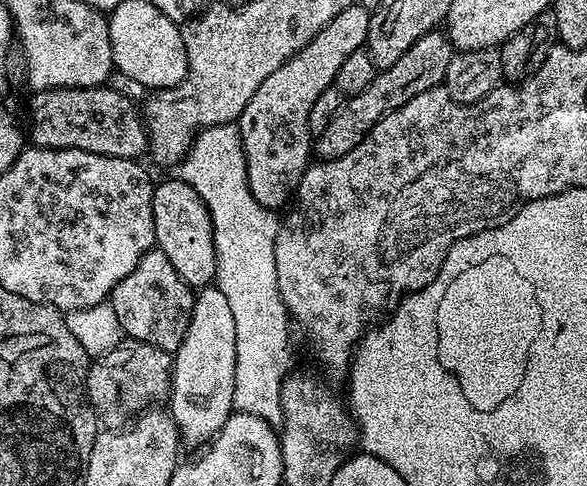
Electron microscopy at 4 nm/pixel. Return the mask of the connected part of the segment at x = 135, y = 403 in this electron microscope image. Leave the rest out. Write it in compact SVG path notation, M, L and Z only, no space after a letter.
M130 338L124 339L113 350L104 356L96 356L90 361L87 369L87 382L85 391L87 398L95 410L98 423L107 430L118 430L130 425L135 417L148 411L158 400L166 401L171 391L171 365L172 353L161 350L157 346L149 346L149 342L141 342Z

